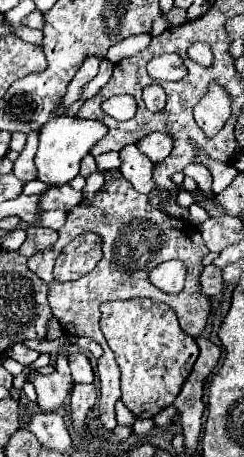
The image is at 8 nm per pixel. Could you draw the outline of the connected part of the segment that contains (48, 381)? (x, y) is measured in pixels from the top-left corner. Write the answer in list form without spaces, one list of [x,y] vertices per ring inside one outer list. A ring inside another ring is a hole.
[[[60,351],[56,359],[56,371],[52,375],[40,375],[32,373],[28,379],[34,383],[36,393],[38,393],[38,405],[44,413],[54,413],[58,411],[66,399],[70,397],[72,389],[72,377],[70,377],[70,367],[68,367],[68,353]]]

